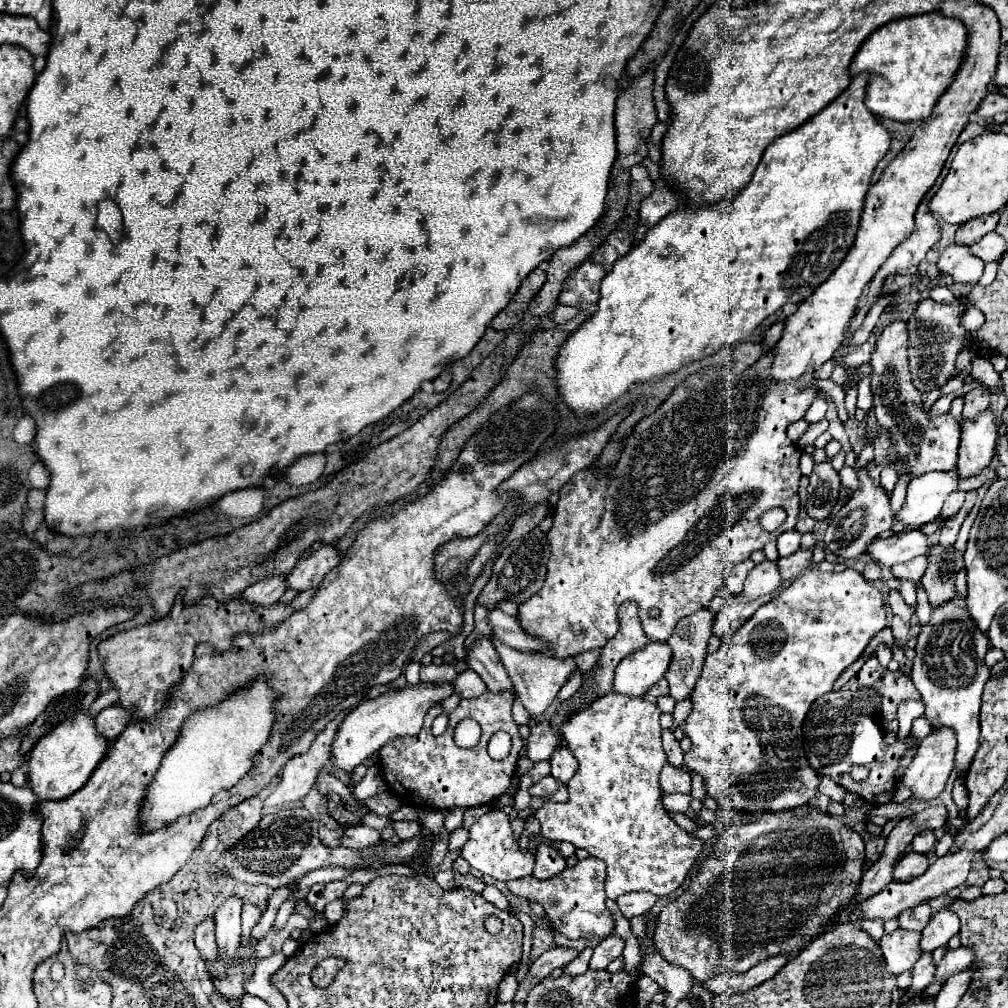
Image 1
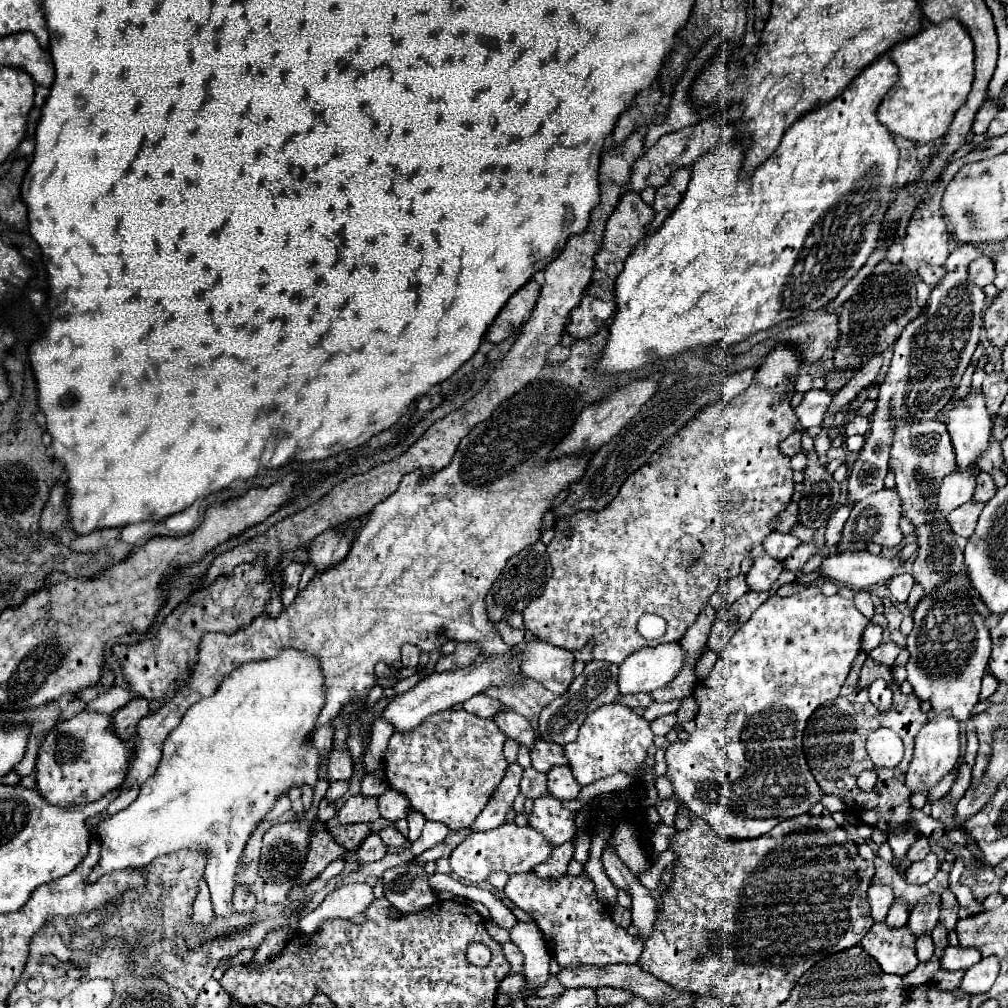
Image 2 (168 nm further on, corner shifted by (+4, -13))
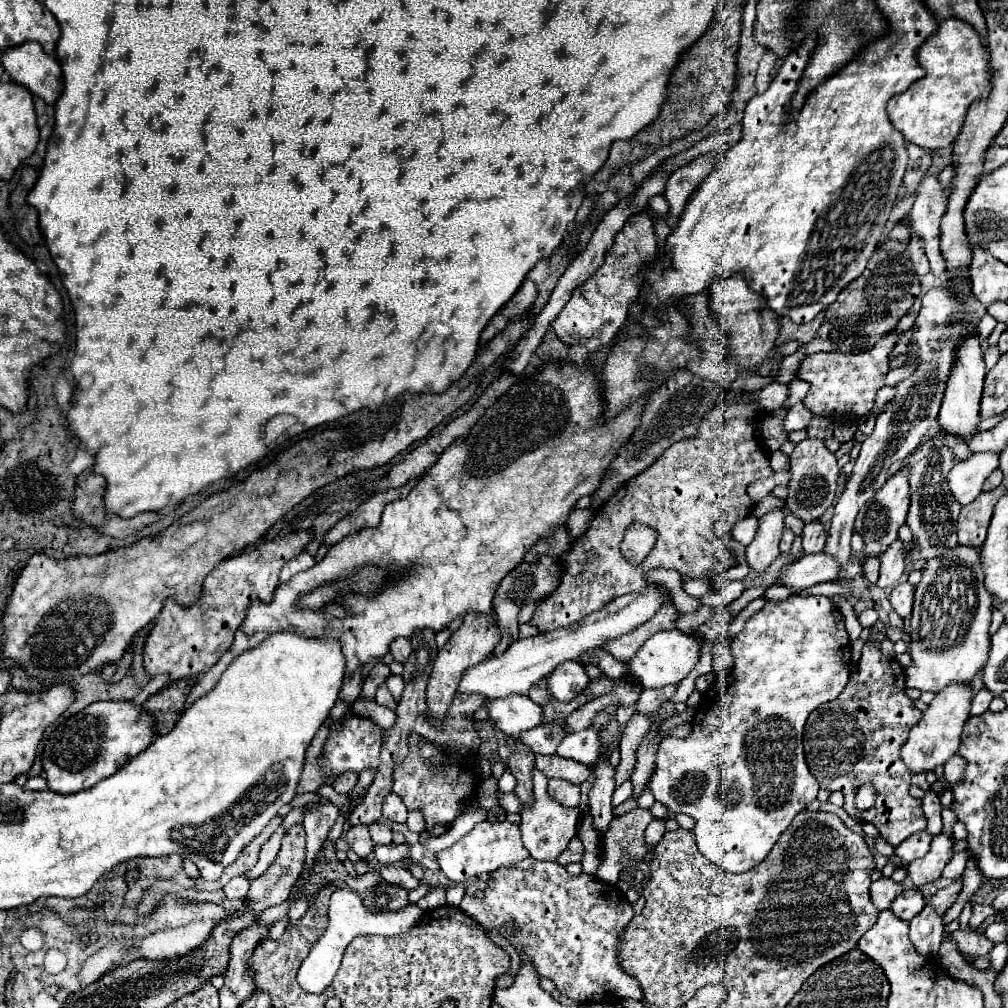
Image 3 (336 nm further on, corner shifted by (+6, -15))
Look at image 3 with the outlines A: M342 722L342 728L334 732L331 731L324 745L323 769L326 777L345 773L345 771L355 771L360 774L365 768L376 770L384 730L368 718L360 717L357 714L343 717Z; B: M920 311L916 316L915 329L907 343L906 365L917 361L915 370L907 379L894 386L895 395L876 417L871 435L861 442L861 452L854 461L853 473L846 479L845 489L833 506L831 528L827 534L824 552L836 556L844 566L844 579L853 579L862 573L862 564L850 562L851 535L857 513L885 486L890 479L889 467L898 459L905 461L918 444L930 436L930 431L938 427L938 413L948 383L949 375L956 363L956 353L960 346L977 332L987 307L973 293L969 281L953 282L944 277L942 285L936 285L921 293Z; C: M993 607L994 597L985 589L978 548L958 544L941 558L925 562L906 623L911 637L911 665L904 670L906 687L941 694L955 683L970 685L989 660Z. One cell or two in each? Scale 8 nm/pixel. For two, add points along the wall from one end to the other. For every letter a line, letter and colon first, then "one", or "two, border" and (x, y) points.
A: one
B: one
C: one

